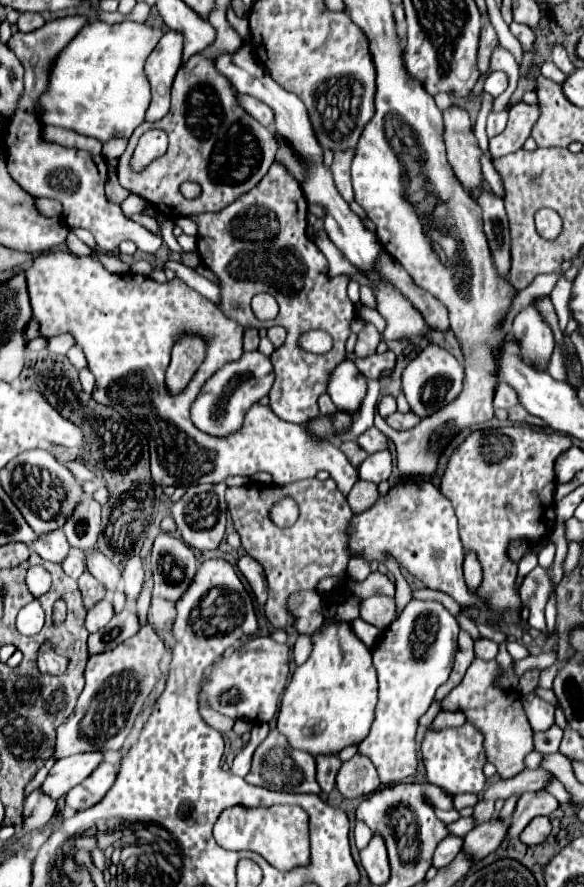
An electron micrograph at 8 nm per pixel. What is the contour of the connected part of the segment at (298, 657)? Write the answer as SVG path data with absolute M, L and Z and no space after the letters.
M300 633L296 643L294 643L294 661L296 665L302 665L312 653L312 635L306 635L306 633Z

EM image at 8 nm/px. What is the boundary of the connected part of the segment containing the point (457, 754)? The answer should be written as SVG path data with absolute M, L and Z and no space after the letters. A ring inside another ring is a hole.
M464 723L458 729L444 729L438 733L428 727L422 741L422 757L428 781L446 789L450 795L480 793L483 790L486 777L482 773L482 767L486 763L486 755L482 747L482 733L470 723Z

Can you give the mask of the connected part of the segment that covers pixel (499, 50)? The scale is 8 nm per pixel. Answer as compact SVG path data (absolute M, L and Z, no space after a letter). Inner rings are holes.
M500 43L492 49L492 57L490 57L490 69L488 69L488 73L492 73L492 71L506 71L508 75L512 75L512 53L506 49L506 47L502 47Z

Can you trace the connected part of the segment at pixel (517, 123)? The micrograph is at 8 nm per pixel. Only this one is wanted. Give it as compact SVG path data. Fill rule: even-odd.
M524 101L516 103L510 109L510 119L508 119L506 129L500 135L490 139L492 157L498 159L498 157L504 157L508 153L522 149L524 141L532 135L532 127L538 121L538 113L540 113L538 103L534 103L534 105L528 105Z

